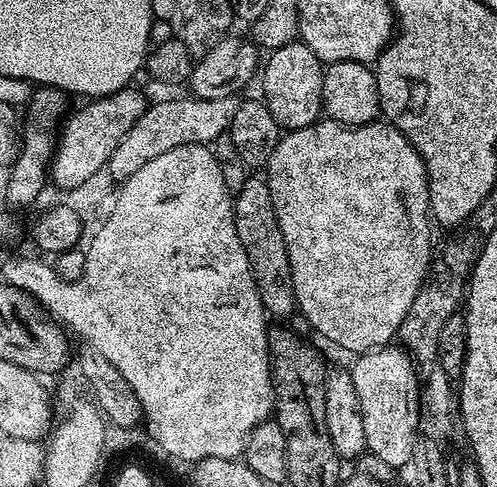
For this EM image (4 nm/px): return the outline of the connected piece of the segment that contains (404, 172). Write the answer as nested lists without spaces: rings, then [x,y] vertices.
[[[316,121],[305,129],[288,131],[280,138],[276,147],[265,160],[265,178],[269,185],[269,193],[273,197],[273,205],[277,213],[277,221],[281,225],[281,233],[285,237],[285,245],[289,253],[289,265],[295,290],[295,306],[298,314],[307,318],[307,323],[323,339],[328,339],[335,347],[343,351],[366,353],[377,347],[388,346],[398,336],[399,327],[405,321],[405,313],[411,311],[413,301],[428,278],[427,266],[433,263],[433,247],[431,251],[431,227],[433,220],[429,214],[429,185],[427,170],[423,159],[397,128],[386,121],[366,123],[360,127],[345,127],[334,121]]]

